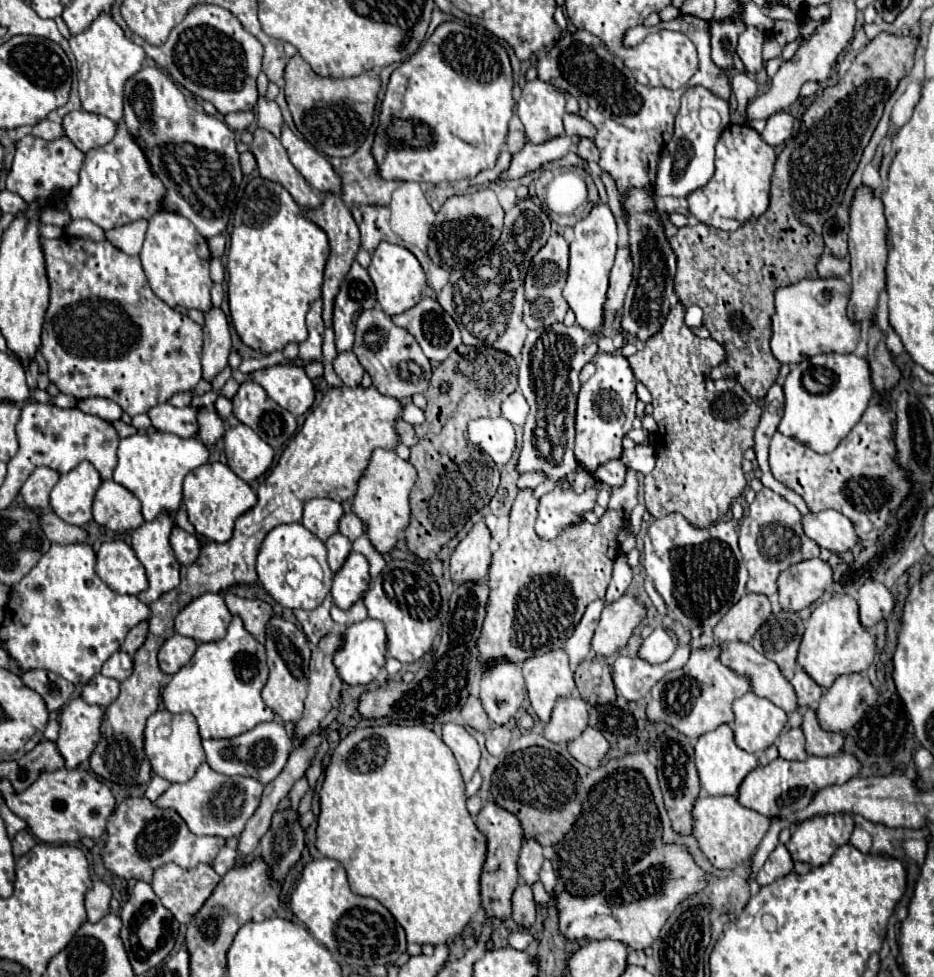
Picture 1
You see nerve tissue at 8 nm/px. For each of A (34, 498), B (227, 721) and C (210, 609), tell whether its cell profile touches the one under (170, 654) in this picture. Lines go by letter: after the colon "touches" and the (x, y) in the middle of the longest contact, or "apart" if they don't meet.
A: apart
B: touches (187, 661)
C: touches (186, 636)

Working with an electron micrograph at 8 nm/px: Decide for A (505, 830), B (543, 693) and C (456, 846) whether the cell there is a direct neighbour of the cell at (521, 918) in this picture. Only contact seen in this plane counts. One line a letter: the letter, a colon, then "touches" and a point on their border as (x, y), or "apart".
A: touches (512, 896)
B: apart
C: apart

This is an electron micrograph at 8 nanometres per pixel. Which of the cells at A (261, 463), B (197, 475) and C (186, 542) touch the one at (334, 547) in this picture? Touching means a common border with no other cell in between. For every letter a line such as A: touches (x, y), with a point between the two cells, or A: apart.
A: apart
B: apart
C: apart

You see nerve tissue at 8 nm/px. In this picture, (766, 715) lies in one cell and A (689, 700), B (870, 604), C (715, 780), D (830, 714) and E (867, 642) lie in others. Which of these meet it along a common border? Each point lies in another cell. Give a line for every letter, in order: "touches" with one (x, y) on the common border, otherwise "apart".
A: touches (733, 703)
B: apart
C: touches (737, 744)
D: apart
E: apart

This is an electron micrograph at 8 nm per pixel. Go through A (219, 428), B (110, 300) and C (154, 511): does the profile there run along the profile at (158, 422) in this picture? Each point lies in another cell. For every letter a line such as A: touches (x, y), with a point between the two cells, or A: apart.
A: touches (198, 422)
B: touches (157, 404)
C: touches (175, 434)

